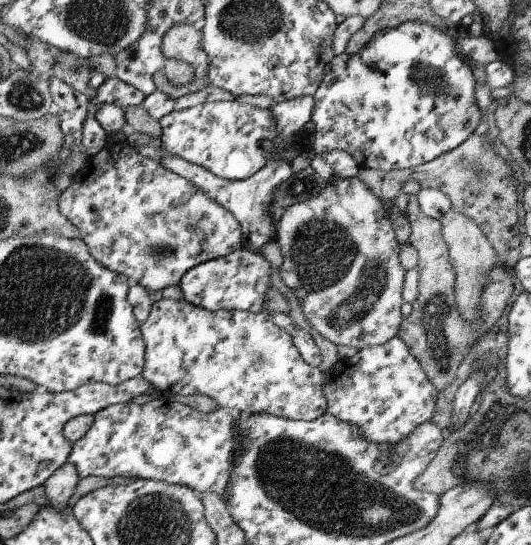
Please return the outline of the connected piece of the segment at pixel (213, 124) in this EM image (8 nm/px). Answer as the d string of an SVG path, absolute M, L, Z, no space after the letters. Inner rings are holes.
M239 100L204 102L194 108L178 110L158 121L162 129L160 145L170 154L197 164L213 175L227 181L250 179L269 162L263 143L277 142L273 112Z

